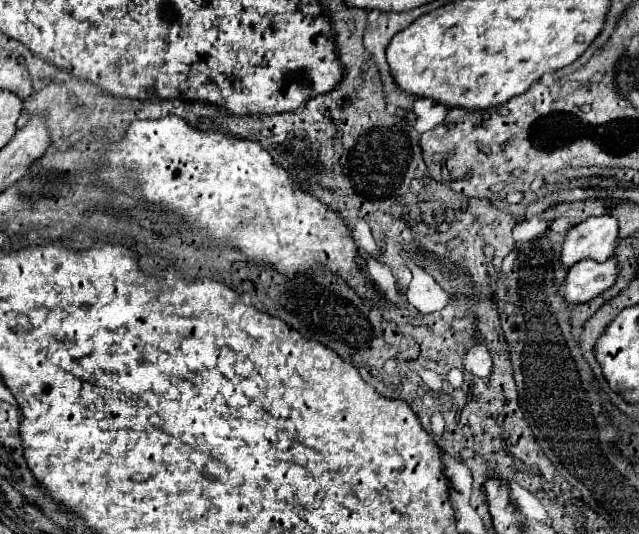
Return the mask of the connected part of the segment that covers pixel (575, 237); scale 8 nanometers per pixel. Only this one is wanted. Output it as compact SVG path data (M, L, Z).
M611 216L587 218L581 224L575 224L561 246L561 264L571 268L573 264L593 258L595 262L605 262L615 248L617 240L617 220Z

